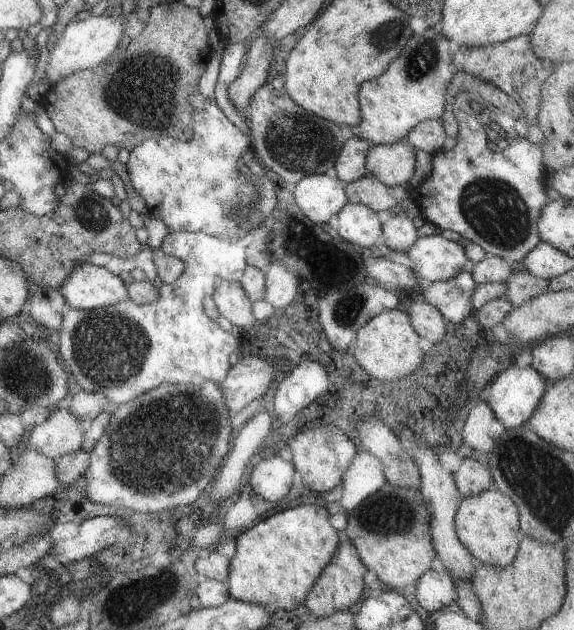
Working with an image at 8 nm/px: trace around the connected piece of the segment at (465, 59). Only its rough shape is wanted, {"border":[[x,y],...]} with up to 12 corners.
{"border":[[529,34],[451,53],[458,71],[494,84],[537,125],[541,85],[555,65]]}

